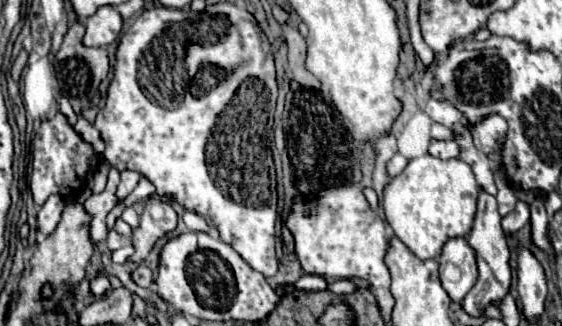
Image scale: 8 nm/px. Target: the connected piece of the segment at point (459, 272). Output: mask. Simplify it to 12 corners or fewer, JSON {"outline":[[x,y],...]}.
{"outline":[[451,238],[439,256],[439,280],[461,302],[477,276],[475,252]]}

